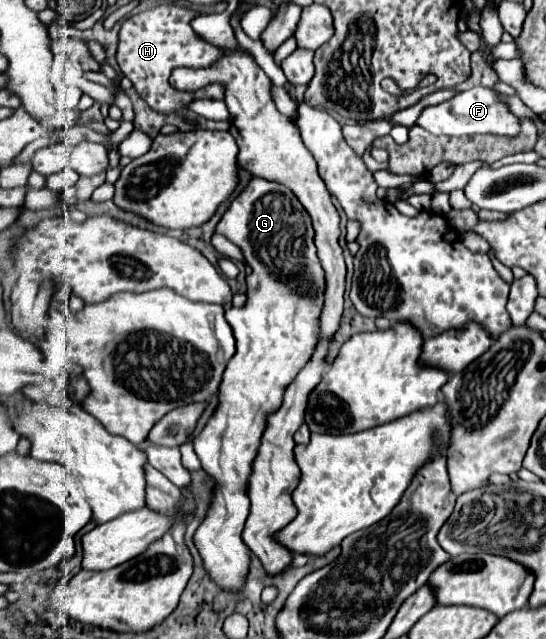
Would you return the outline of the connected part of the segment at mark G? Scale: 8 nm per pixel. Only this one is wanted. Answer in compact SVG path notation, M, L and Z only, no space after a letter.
M253 177L243 193L233 199L231 207L225 211L221 221L217 223L219 233L229 237L235 245L245 253L245 261L253 269L247 277L247 301L243 307L235 307L225 311L225 319L233 327L233 335L237 339L237 353L229 361L221 387L219 387L219 403L209 417L203 431L193 439L195 453L201 461L203 471L215 479L212 503L207 509L205 519L197 527L193 535L193 543L201 553L203 567L211 581L223 591L241 591L251 565L251 549L243 545L241 531L249 513L249 497L247 497L247 479L251 475L251 463L259 449L261 433L265 429L265 415L275 411L281 405L283 389L293 381L295 373L307 363L311 357L313 345L317 345L317 317L323 305L323 289L325 277L317 259L317 247L313 243L313 225L311 219L301 205L301 201L281 183L273 183L267 179Z

